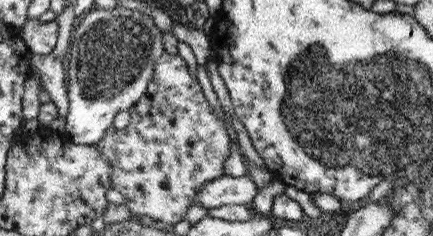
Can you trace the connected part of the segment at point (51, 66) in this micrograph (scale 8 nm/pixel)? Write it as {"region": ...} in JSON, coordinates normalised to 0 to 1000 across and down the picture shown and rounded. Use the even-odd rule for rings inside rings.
{"region":[[[120,225],[74,229],[69,284],[88,297],[92,364],[111,394],[115,445],[127,449],[134,492],[148,504],[152,470],[157,470],[157,424],[148,369],[143,258]]]}

